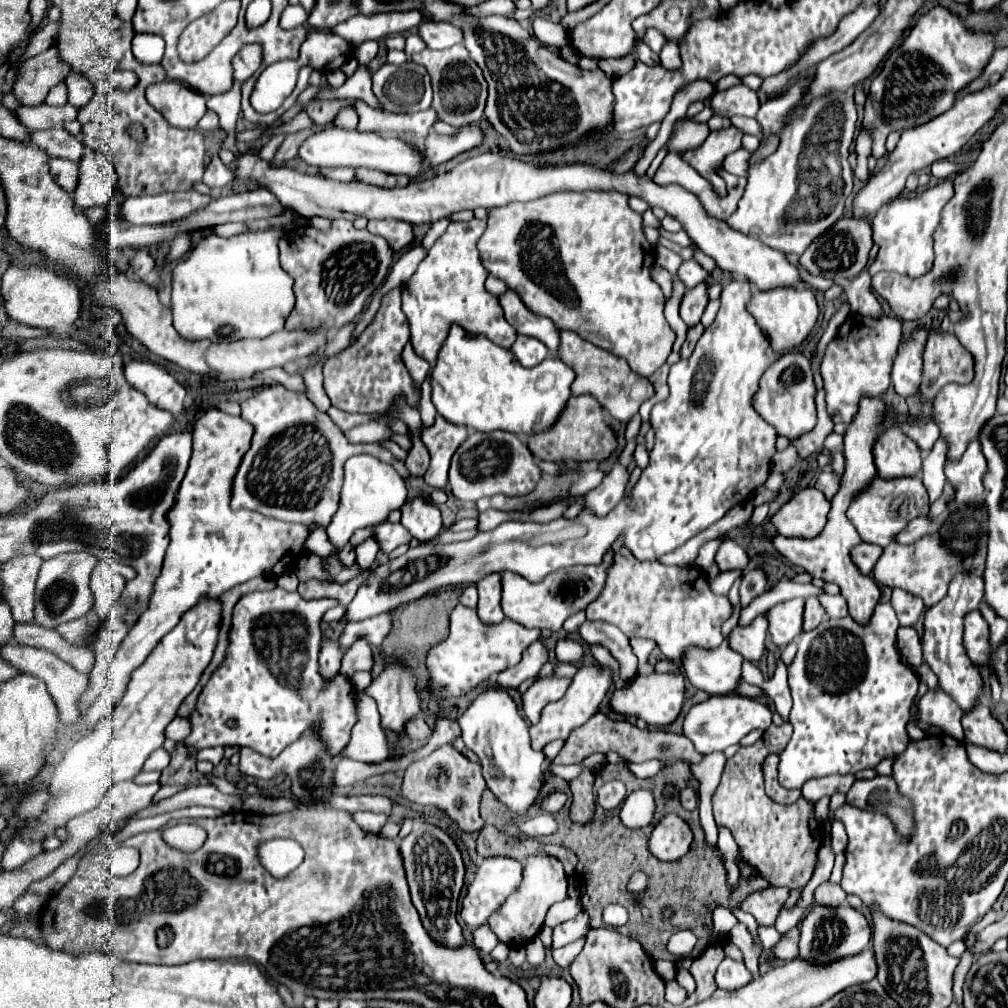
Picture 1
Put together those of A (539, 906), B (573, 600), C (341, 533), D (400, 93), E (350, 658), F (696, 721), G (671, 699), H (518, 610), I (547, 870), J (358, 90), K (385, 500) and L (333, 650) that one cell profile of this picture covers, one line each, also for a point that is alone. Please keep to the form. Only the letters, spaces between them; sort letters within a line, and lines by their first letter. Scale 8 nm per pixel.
A I
B H
C K
D
E
F
G
J
L

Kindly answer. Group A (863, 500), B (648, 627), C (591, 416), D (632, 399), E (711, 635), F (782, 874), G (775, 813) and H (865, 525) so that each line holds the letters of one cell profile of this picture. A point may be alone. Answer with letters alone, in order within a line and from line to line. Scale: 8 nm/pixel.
A H
B E
C
D
F G

